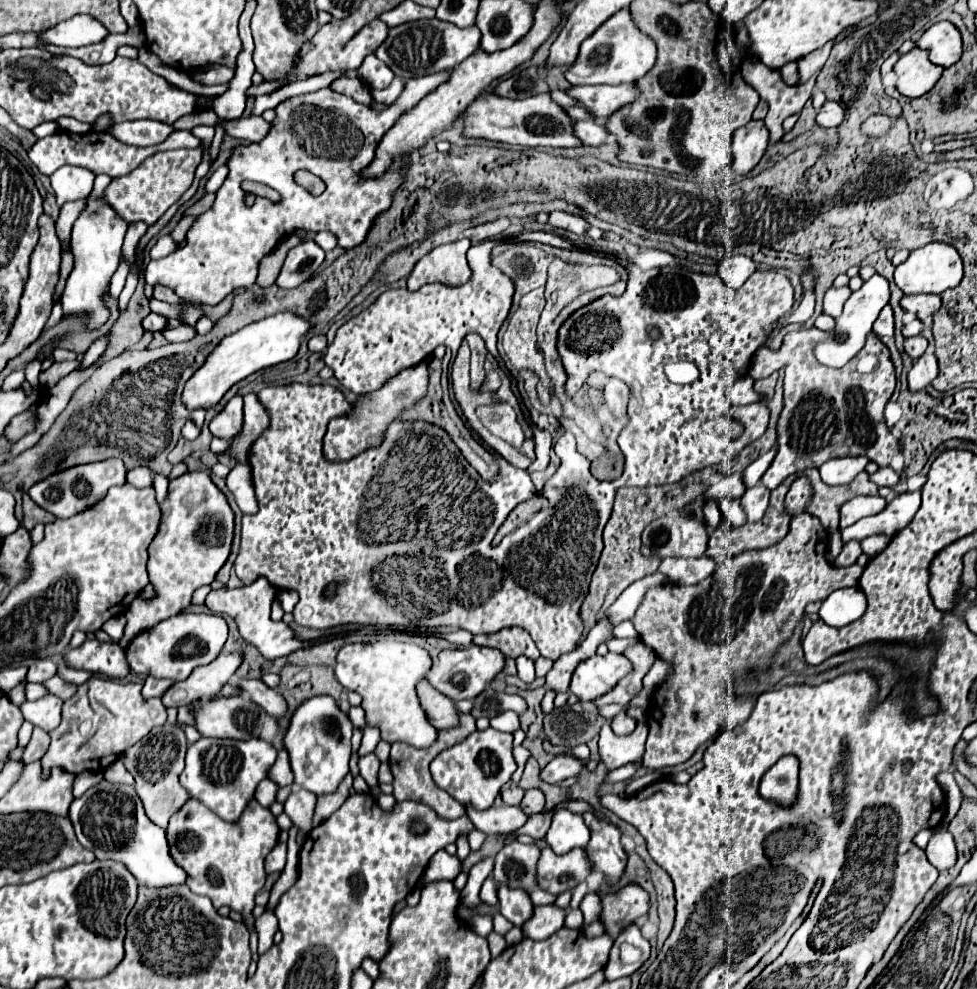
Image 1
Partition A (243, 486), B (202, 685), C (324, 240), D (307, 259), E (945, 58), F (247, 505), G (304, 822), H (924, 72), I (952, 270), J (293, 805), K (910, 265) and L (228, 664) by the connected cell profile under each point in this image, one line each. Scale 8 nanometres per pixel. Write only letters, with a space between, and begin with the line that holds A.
A F
B L
C
D
E
G J
H
I K

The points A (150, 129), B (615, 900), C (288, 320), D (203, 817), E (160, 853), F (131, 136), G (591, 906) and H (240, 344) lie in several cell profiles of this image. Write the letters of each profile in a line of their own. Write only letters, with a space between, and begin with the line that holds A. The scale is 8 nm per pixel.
A F
B
C H
D
E
G

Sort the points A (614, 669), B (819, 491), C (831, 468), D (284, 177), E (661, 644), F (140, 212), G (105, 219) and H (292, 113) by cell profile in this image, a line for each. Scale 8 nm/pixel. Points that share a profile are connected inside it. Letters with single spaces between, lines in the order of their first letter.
A
B
C
D H
E
F
G

